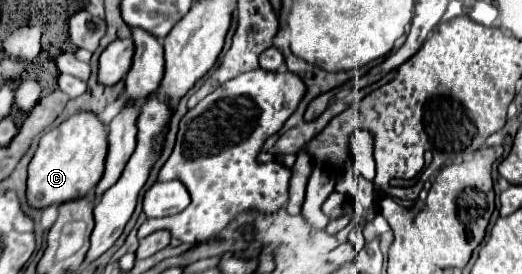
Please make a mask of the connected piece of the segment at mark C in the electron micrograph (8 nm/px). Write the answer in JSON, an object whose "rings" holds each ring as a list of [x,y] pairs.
{"rings":[[[78,112],[40,138],[38,150],[28,166],[28,204],[46,208],[82,198],[98,184],[108,154],[108,134],[94,112]]]}

